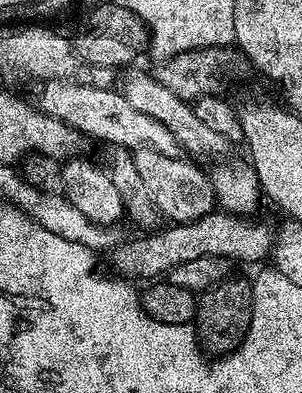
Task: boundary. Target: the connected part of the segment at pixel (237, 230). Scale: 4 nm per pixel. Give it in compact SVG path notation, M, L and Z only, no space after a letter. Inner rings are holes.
M213 210L210 214L206 214L202 218L197 220L192 220L188 224L172 224L171 226L161 227L159 230L149 231L147 234L140 234L140 237L137 240L128 240L125 239L123 242L116 245L115 248L111 249L110 257L112 256L112 268L111 271L115 273L117 277L120 278L133 278L132 276L141 276L144 279L144 282L152 282L157 278L162 278L167 275L167 273L174 268L174 266L180 266L182 262L191 262L193 258L206 258L207 256L227 256L229 261L236 262L236 260L241 260L244 264L256 264L259 260L267 261L269 259L272 245L274 243L274 232L270 227L267 228L260 220L252 220L256 218L249 218L244 214L237 214L234 212L226 212L223 210Z

